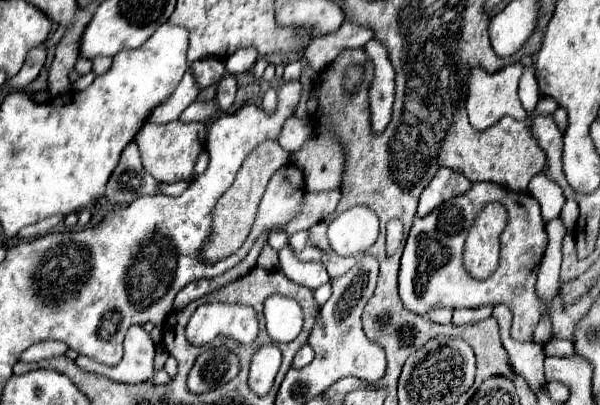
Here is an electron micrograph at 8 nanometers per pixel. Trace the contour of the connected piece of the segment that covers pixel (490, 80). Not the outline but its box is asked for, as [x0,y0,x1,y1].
[465,63,527,131]

